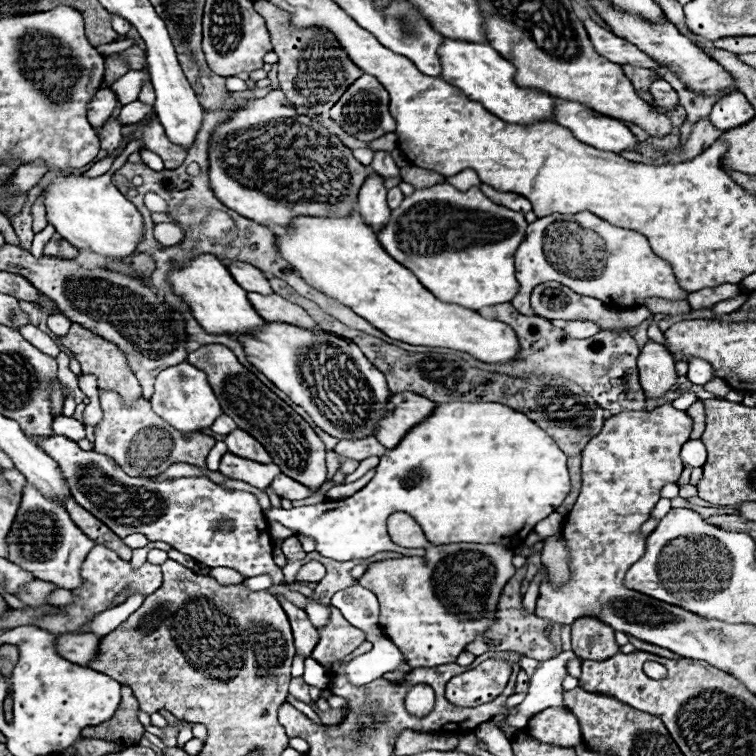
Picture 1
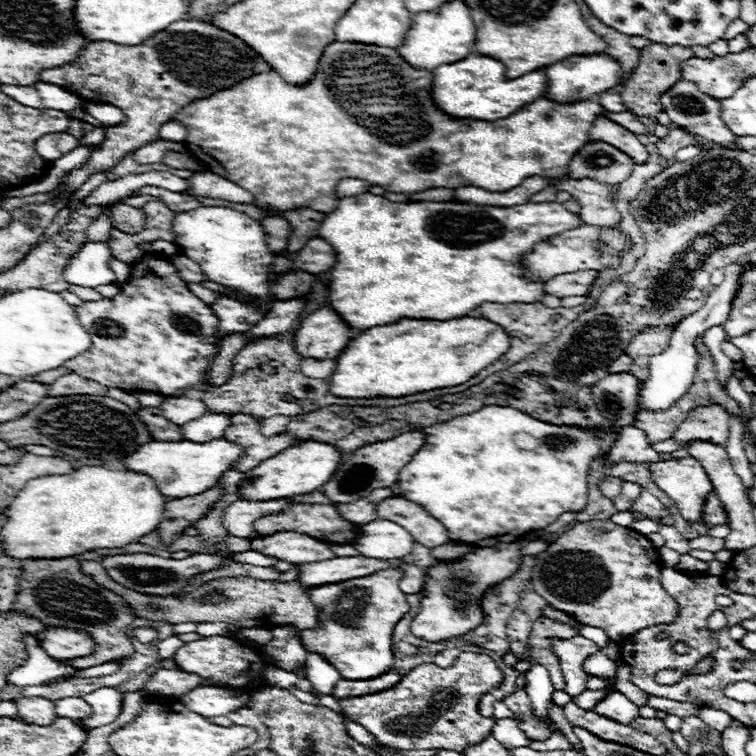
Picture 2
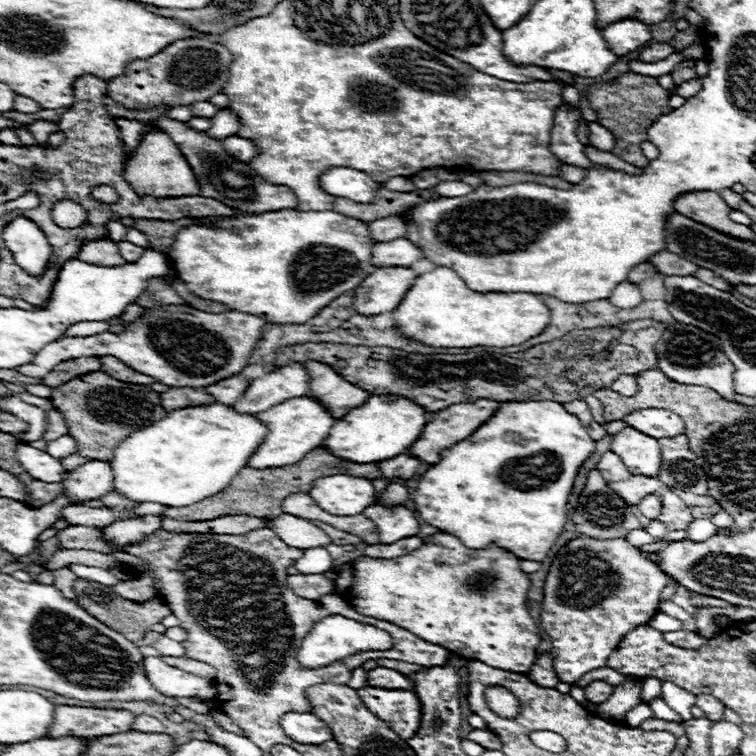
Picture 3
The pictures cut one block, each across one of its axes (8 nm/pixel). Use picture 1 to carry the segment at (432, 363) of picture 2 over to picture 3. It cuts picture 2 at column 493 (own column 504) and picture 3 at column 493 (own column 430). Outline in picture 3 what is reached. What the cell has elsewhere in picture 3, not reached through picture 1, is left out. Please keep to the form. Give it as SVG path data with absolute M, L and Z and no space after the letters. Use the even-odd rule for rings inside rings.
M436 266L432 272L422 274L414 280L404 300L398 304L394 314L394 326L408 340L422 342L432 348L472 348L472 346L518 346L538 336L550 324L550 310L544 306L540 296L532 294L478 294L472 292L464 280L450 268Z

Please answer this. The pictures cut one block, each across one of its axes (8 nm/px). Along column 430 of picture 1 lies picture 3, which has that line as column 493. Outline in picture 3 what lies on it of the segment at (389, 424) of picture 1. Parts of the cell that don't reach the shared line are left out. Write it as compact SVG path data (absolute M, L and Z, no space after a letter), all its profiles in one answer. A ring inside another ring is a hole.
M478 400L472 404L454 404L454 406L448 406L446 410L432 414L428 424L424 426L420 438L406 450L406 454L416 456L418 460L422 460L426 464L436 464L440 460L440 450L468 438L480 424L484 424L498 410L498 406L500 406L500 402L494 402L494 400Z

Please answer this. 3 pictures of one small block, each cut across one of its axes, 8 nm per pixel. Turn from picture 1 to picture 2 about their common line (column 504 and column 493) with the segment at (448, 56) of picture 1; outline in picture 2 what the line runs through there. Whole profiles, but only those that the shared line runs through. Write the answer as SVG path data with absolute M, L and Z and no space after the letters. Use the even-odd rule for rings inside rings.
M470 54L468 58L464 58L460 62L440 66L432 72L430 98L448 116L494 122L494 120L514 114L524 104L538 100L544 94L544 88L546 88L546 72L544 70L536 70L536 72L524 74L520 78L506 80L504 66L498 60L480 56L480 54Z

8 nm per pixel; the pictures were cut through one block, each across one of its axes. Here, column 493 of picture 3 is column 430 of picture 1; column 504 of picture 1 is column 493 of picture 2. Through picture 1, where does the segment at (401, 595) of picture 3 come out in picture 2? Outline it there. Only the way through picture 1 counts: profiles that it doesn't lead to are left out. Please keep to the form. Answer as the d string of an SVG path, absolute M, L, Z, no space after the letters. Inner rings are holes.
M524 540L524 542L512 542L512 544L498 544L498 546L494 546L494 548L476 548L476 552L466 554L464 560L454 562L454 564L436 562L436 564L432 566L432 570L426 574L422 608L418 610L416 620L412 622L412 632L414 632L414 636L420 636L422 640L428 640L428 642L440 642L440 640L444 640L444 638L462 636L464 632L468 632L468 630L480 626L480 624L482 624L482 612L480 612L480 606L478 606L480 596L482 596L492 584L498 584L500 580L506 580L508 576L512 576L512 574L518 570L520 560L522 560L520 548L522 548L526 542L528 542L528 540Z

